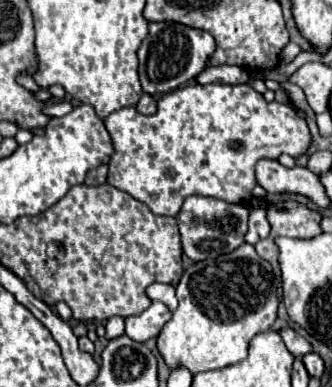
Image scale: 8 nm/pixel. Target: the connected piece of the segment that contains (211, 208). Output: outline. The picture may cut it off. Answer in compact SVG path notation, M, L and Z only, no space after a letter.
M194 195L184 201L180 213L176 215L176 221L180 227L184 253L192 261L206 261L224 253L232 253L244 243L244 235L248 231L248 209L242 205L224 203L220 199Z

